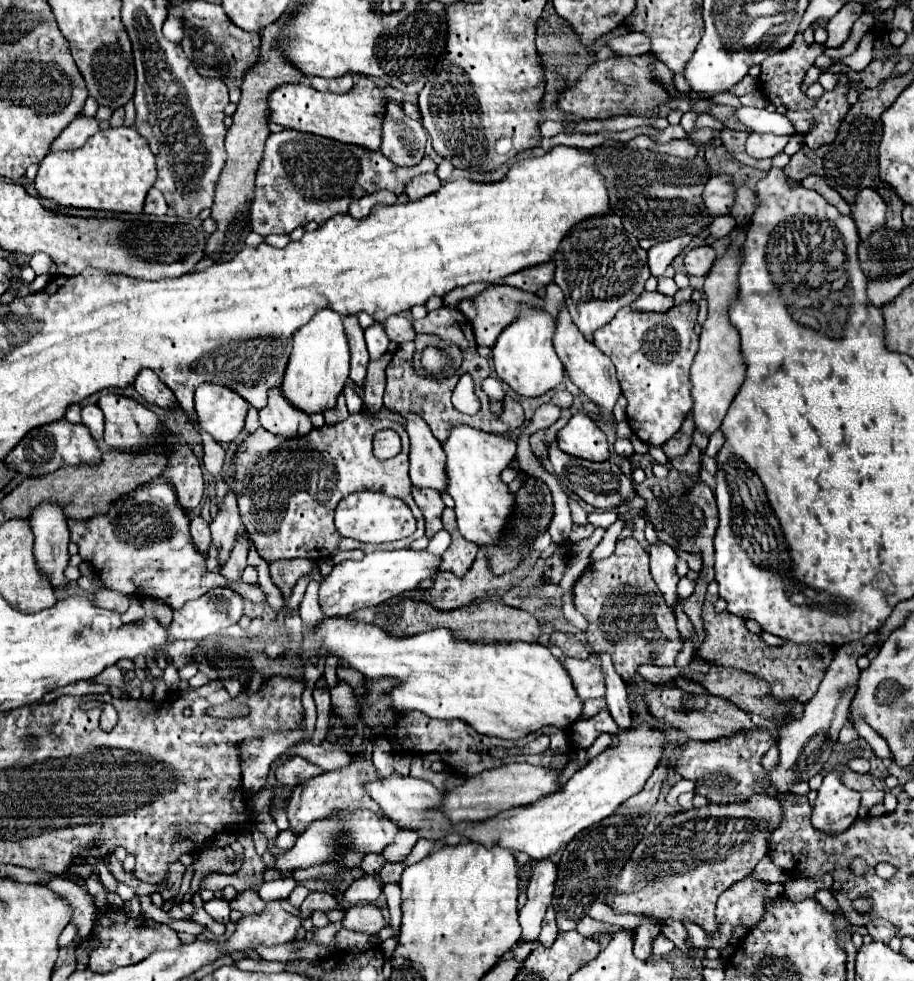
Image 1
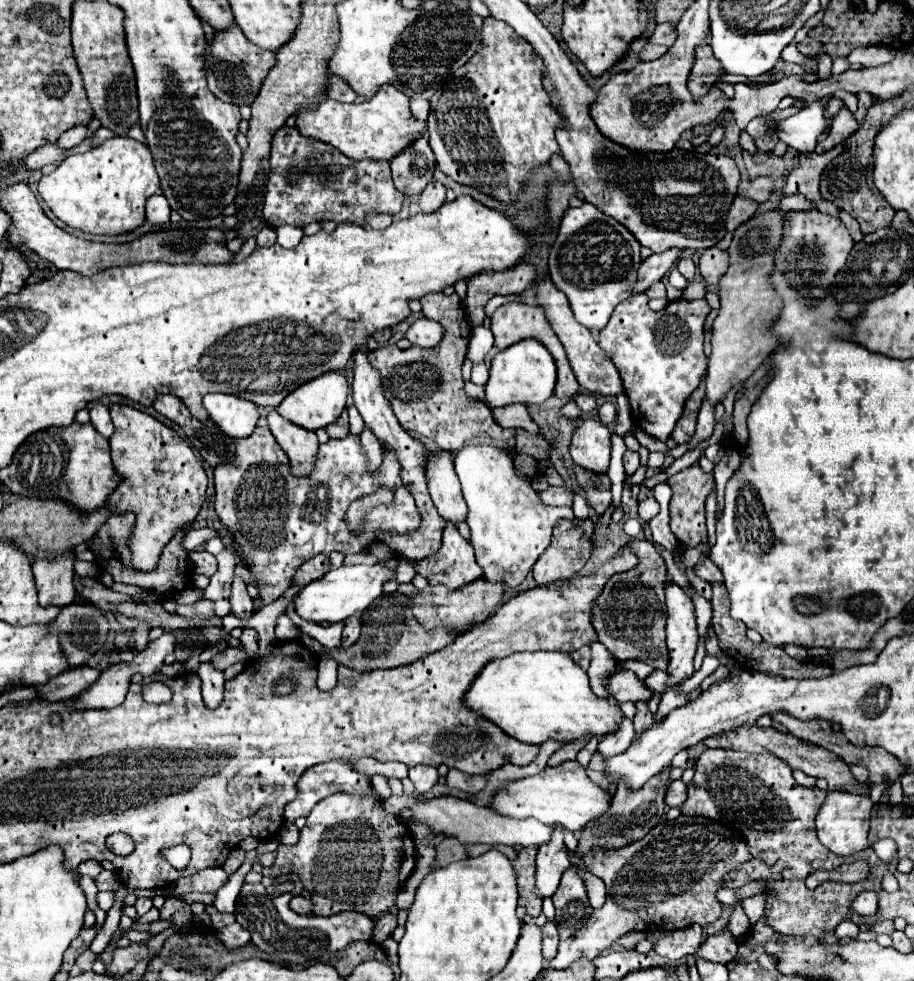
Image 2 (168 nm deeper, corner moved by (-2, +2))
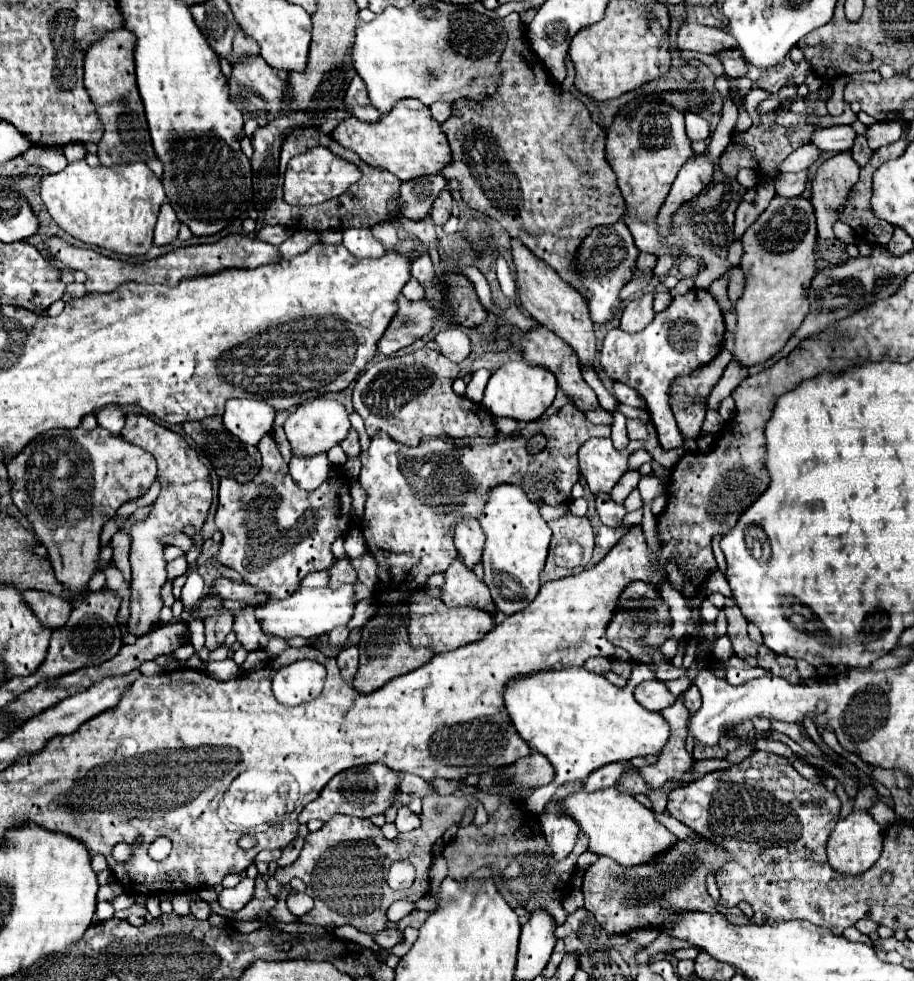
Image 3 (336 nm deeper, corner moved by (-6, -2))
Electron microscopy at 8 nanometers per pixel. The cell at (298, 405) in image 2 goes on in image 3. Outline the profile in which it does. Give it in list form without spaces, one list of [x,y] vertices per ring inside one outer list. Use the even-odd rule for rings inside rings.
[[[314,398],[314,400],[308,400],[304,406],[300,406],[294,414],[290,414],[290,418],[284,424],[284,430],[292,446],[292,452],[302,458],[310,458],[316,454],[324,454],[332,446],[340,444],[350,432],[350,420],[344,406],[338,400]]]

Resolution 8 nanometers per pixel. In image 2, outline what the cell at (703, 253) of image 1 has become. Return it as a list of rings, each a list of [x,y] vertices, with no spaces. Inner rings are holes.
[[[716,246],[706,248],[704,254],[700,256],[698,270],[708,284],[718,284],[720,274],[724,274],[726,268],[728,268],[728,254]]]

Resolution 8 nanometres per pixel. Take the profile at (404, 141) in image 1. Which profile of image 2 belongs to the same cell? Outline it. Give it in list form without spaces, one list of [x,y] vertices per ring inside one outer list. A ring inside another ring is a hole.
[[[420,134],[408,148],[396,154],[390,162],[394,184],[406,196],[420,194],[424,186],[432,180],[434,170],[434,152],[428,144],[428,136]]]

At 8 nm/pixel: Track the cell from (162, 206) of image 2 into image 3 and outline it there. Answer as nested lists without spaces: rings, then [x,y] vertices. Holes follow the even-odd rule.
[[[168,202],[162,204],[160,214],[158,214],[158,222],[154,228],[154,244],[164,246],[164,244],[174,242],[178,236],[178,228],[180,228],[180,220],[176,218],[172,206]]]

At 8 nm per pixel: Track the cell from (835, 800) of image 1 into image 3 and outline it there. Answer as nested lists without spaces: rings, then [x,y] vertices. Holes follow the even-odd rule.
[[[852,812],[848,818],[838,820],[834,832],[830,834],[828,862],[836,872],[844,876],[860,876],[868,868],[872,868],[880,858],[882,840],[884,840],[884,830],[874,822],[874,818],[868,812]]]

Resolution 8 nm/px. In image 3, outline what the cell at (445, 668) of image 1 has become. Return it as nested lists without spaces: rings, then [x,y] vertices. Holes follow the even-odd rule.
[[[584,668],[568,670],[546,670],[526,678],[516,678],[506,686],[506,710],[518,730],[518,734],[530,744],[530,748],[540,750],[554,766],[556,778],[546,785],[537,788],[525,800],[526,808],[533,813],[544,812],[545,805],[562,782],[584,780],[590,772],[612,764],[612,762],[630,762],[636,756],[658,756],[670,738],[670,726],[660,712],[650,712],[636,702],[634,690],[628,692],[626,686],[618,688],[610,684],[604,676],[592,674]]]

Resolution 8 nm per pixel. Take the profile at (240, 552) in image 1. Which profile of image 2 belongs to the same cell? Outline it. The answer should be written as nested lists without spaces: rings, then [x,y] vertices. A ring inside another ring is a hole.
[[[234,576],[234,582],[232,582],[232,594],[230,594],[230,604],[232,604],[232,612],[238,616],[238,618],[248,618],[254,610],[254,604],[252,604],[252,598],[248,596],[246,592],[246,582],[240,578],[240,576]]]

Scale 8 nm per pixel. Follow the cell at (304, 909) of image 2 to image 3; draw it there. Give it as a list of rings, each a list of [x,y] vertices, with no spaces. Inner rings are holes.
[[[278,900],[276,908],[272,910],[272,916],[274,916],[276,920],[282,920],[282,922],[294,922],[294,920],[296,920],[296,916],[292,916],[292,914],[288,912],[288,908],[286,908],[286,902],[284,902],[284,900]]]

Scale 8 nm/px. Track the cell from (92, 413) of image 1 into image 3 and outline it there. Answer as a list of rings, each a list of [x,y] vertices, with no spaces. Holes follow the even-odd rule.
[[[108,406],[108,408],[102,408],[98,414],[98,424],[104,426],[106,430],[110,430],[112,434],[120,434],[120,430],[124,428],[124,420],[126,420],[126,414],[120,406]]]

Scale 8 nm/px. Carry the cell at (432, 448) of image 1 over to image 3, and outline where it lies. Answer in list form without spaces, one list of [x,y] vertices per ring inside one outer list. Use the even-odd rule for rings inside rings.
[[[462,518],[462,522],[454,530],[454,542],[458,548],[458,556],[464,562],[468,570],[474,570],[474,566],[482,558],[486,534],[478,520],[474,518]]]

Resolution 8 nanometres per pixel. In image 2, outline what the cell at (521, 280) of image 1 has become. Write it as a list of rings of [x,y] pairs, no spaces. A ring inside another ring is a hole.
[[[516,264],[512,270],[496,274],[478,274],[468,280],[466,312],[474,326],[480,326],[484,320],[484,304],[494,294],[520,294],[530,288],[536,280],[536,268],[532,264]]]

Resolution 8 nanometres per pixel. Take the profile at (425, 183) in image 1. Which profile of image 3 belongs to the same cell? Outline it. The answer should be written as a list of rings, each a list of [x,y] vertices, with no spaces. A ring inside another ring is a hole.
[[[442,190],[432,206],[430,216],[436,226],[442,226],[450,218],[450,214],[452,214],[452,194],[448,190]]]

